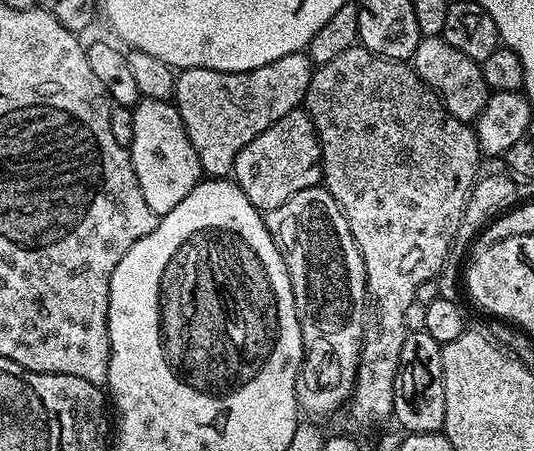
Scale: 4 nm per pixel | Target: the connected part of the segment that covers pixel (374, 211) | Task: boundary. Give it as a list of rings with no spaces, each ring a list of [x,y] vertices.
[[[359,44],[346,48],[346,52],[334,56],[334,60],[323,63],[313,73],[308,91],[302,103],[307,110],[310,120],[316,129],[316,136],[320,140],[320,168],[322,171],[322,185],[325,190],[334,196],[334,200],[342,208],[346,220],[350,224],[350,232],[358,244],[358,252],[362,256],[362,264],[366,272],[366,284],[368,285],[367,301],[370,303],[370,313],[366,318],[364,338],[360,341],[360,363],[356,369],[356,382],[352,385],[352,393],[346,402],[348,418],[356,426],[376,426],[387,418],[393,417],[392,405],[394,404],[394,380],[398,372],[398,364],[402,356],[402,344],[409,333],[406,328],[406,308],[416,301],[416,293],[421,284],[433,281],[440,271],[445,269],[448,258],[448,249],[460,230],[460,221],[464,218],[464,210],[468,206],[468,197],[472,195],[472,186],[481,169],[482,155],[480,145],[476,139],[476,131],[469,123],[460,122],[456,118],[446,116],[444,103],[440,97],[431,90],[421,78],[416,75],[408,62],[396,62],[392,58],[378,58],[369,54],[365,46]]]

